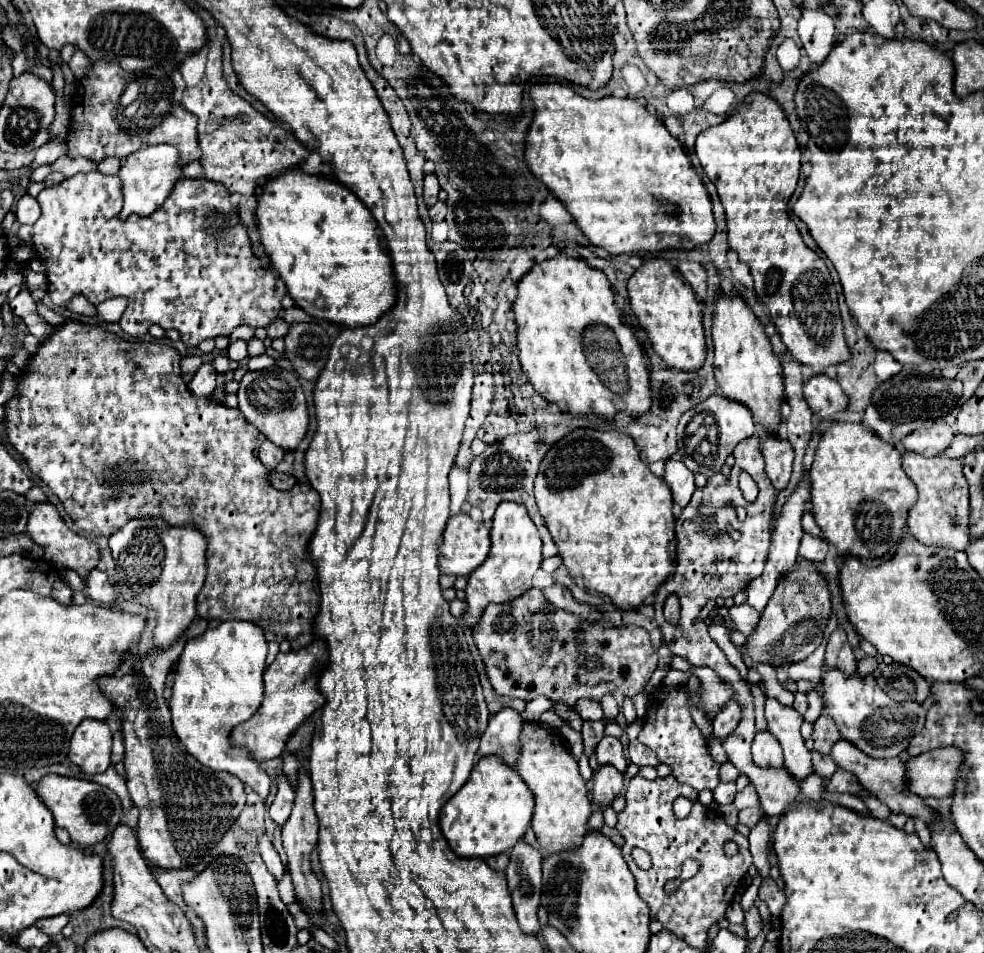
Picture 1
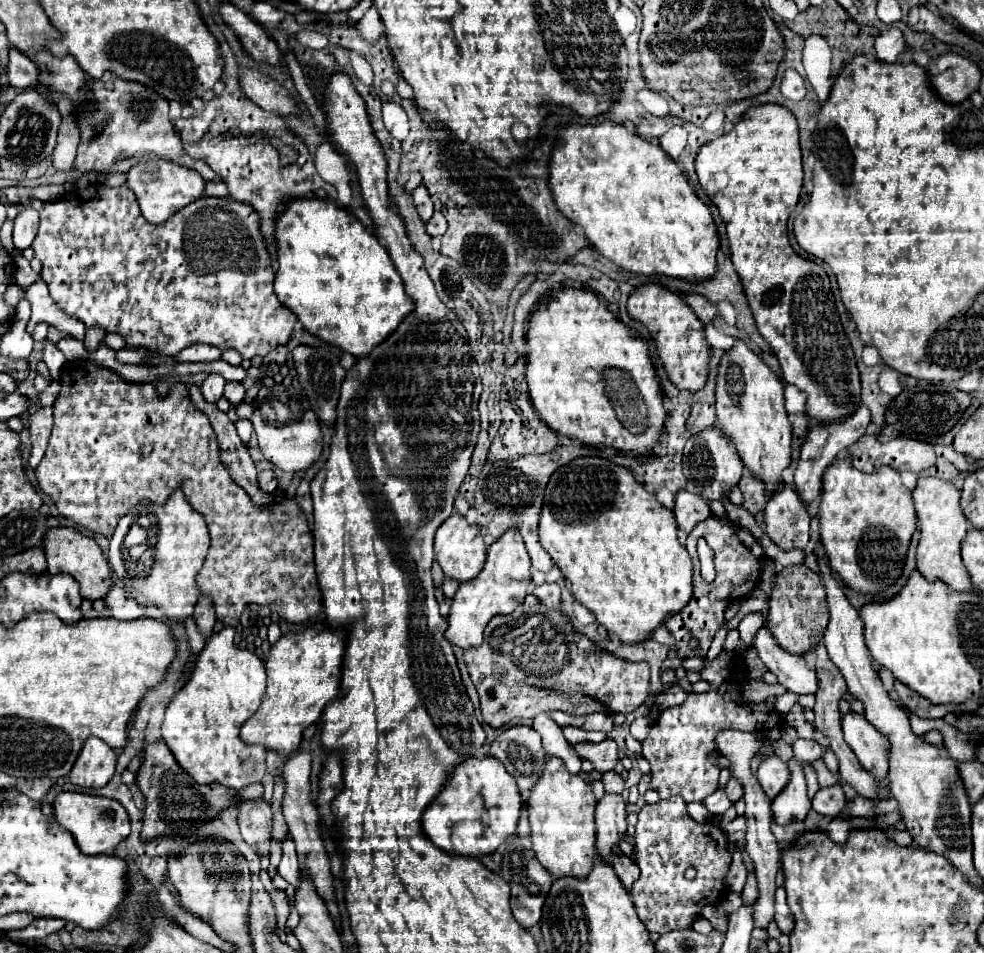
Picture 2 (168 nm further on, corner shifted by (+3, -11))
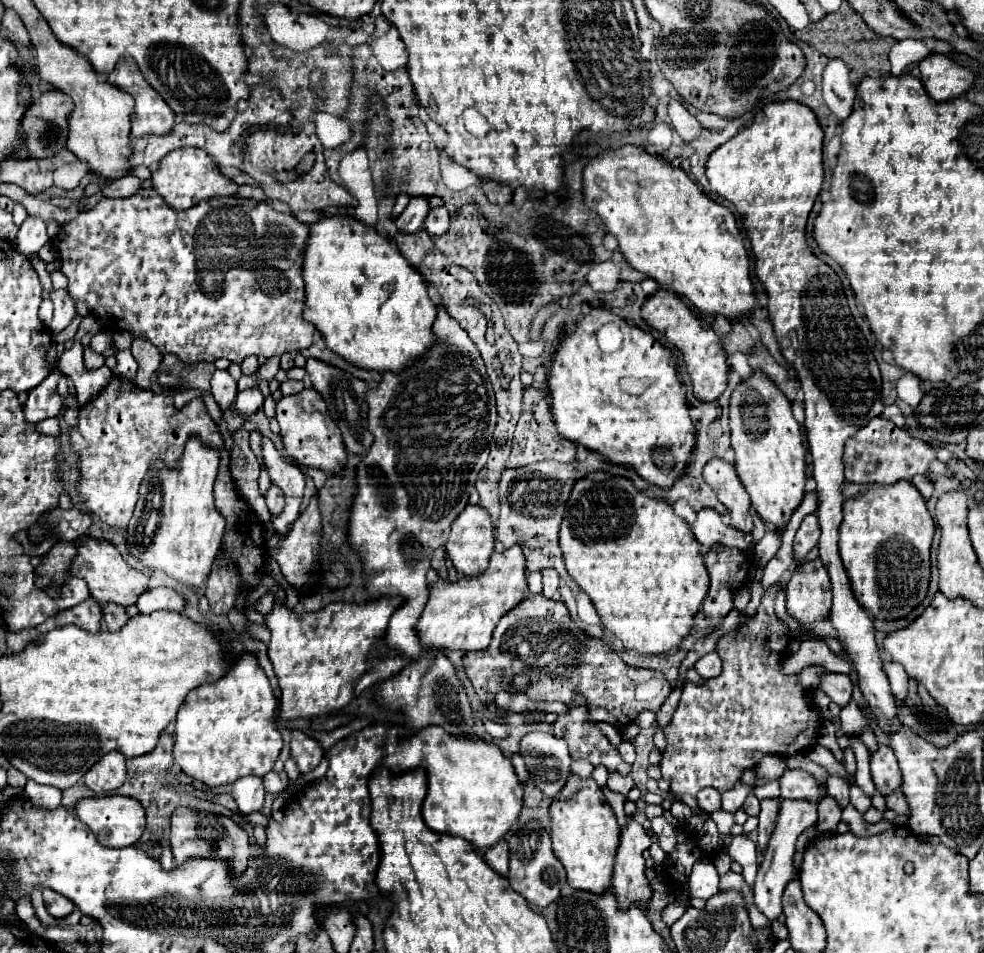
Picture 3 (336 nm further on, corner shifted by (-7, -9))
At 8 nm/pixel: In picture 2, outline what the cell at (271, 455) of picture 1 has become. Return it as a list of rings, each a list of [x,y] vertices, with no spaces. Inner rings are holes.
[[[262,470],[260,474],[258,474],[258,486],[260,486],[260,490],[266,490],[268,494],[272,494],[272,492],[276,492],[276,474],[272,472],[272,470]]]

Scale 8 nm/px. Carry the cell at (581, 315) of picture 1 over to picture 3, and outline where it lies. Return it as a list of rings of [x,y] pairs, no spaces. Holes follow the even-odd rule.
[[[600,306],[592,308],[586,316],[578,320],[574,332],[562,334],[548,372],[548,394],[552,398],[550,412],[560,436],[600,452],[604,458],[608,458],[614,464],[630,464],[646,482],[670,488],[676,476],[680,476],[688,466],[694,448],[694,424],[688,416],[686,392],[680,380],[676,378],[674,366],[676,364],[672,362],[672,352],[664,348],[652,334],[640,330],[638,326],[630,326],[626,320],[622,320],[620,316],[616,316],[606,308]],[[610,322],[620,326],[624,340],[616,352],[606,354],[598,348],[596,332]],[[656,450],[664,450],[674,458],[674,466],[670,470],[664,470],[654,462]]]

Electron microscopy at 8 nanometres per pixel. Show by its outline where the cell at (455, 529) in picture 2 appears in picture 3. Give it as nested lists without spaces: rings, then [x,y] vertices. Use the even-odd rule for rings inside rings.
[[[468,506],[452,522],[446,554],[454,568],[464,576],[480,576],[494,552],[494,526],[482,506]]]

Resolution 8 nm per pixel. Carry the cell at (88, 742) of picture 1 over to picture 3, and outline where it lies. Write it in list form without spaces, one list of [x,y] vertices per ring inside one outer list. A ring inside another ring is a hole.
[[[108,752],[84,776],[86,786],[96,794],[112,792],[122,786],[122,780],[126,780],[126,758],[120,752]]]

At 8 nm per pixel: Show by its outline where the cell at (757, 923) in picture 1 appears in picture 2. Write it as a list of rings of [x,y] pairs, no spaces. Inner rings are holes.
[[[748,872],[748,880],[746,880],[744,890],[742,890],[742,900],[744,900],[744,904],[752,904],[756,898],[758,898],[756,874],[754,874],[754,872]]]

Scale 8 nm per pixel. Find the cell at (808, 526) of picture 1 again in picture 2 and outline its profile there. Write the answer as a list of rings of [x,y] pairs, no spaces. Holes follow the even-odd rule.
[[[788,484],[770,496],[764,510],[764,524],[770,540],[786,552],[792,548],[802,550],[810,540],[810,516]]]

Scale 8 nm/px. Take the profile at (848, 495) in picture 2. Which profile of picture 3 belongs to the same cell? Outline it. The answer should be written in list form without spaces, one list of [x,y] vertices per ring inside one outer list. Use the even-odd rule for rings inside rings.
[[[908,480],[896,484],[866,484],[866,490],[848,498],[842,506],[844,520],[840,524],[840,556],[850,576],[854,596],[862,608],[870,610],[874,618],[902,618],[922,602],[930,580],[930,544],[934,536],[934,520],[926,510],[926,502],[918,488]]]

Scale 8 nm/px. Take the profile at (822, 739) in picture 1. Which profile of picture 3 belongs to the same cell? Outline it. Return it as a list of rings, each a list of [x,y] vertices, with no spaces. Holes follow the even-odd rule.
[[[830,776],[828,778],[828,796],[832,796],[834,800],[838,800],[838,804],[842,808],[848,806],[848,782],[838,778],[838,776]]]

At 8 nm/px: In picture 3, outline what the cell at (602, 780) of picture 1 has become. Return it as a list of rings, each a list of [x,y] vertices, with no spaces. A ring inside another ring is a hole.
[[[626,814],[626,826],[620,832],[620,846],[616,852],[616,864],[612,874],[612,890],[618,896],[620,908],[630,904],[646,904],[652,896],[650,884],[644,878],[644,856],[642,852],[652,844],[646,830],[636,822],[634,816]]]

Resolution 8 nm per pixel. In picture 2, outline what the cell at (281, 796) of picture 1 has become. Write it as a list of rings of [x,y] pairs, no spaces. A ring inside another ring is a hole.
[[[288,836],[288,840],[284,840],[282,842],[282,862],[280,862],[280,866],[278,866],[278,872],[280,872],[280,876],[288,882],[288,884],[292,884],[294,888],[298,888],[298,884],[300,884],[300,868],[298,868],[298,856],[296,856],[296,850],[294,850],[294,842],[292,842],[292,838]]]

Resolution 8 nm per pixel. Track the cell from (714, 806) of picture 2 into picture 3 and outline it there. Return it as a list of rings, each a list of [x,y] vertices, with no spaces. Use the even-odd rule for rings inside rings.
[[[702,788],[702,792],[698,792],[696,800],[698,800],[698,806],[702,810],[706,810],[708,814],[712,814],[712,812],[716,812],[716,810],[722,808],[720,792],[716,792],[714,788]]]

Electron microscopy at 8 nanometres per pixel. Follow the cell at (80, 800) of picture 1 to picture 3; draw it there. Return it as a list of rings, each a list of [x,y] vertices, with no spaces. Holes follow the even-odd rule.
[[[102,796],[102,798],[80,798],[76,802],[76,816],[90,826],[90,830],[94,832],[96,840],[106,846],[106,848],[126,848],[132,846],[134,842],[140,840],[142,832],[144,832],[144,812],[142,812],[142,804],[138,804],[138,800],[130,800],[128,796]]]

